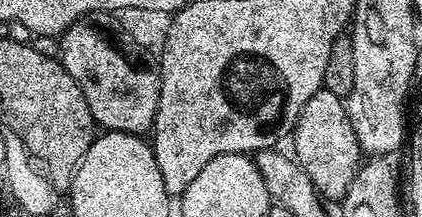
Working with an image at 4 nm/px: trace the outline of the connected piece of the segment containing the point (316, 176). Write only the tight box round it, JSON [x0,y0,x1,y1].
[293,89,361,200]

